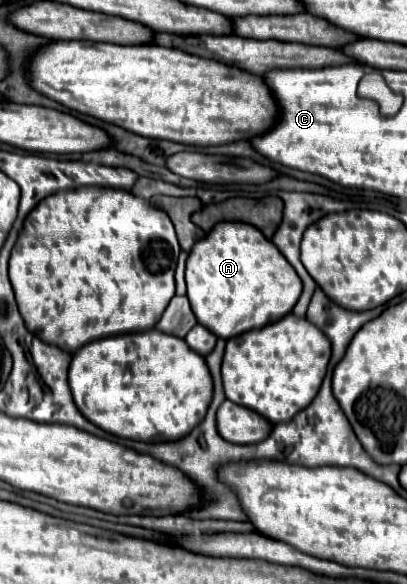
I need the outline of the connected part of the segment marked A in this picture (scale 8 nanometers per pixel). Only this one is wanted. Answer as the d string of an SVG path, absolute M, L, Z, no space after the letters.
M218 222L206 238L192 246L186 262L186 286L198 324L224 340L278 322L292 312L302 292L296 270L280 250L258 228L244 222Z

